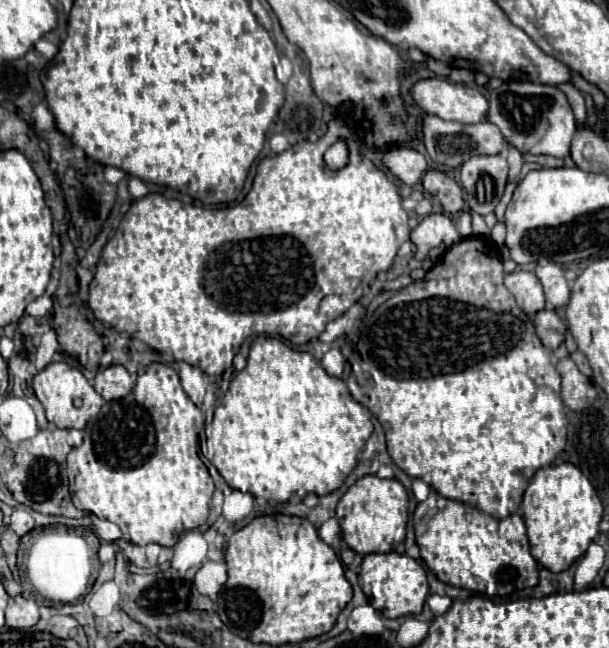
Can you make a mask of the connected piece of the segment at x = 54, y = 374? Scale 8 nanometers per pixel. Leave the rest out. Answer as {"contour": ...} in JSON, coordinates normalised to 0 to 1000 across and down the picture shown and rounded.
{"contour":[[[80,560],[64,573],[54,582],[54,603],[74,631],[77,650],[100,662],[140,662],[143,650],[156,647],[169,625],[169,613],[146,594],[140,579],[110,560]]]}

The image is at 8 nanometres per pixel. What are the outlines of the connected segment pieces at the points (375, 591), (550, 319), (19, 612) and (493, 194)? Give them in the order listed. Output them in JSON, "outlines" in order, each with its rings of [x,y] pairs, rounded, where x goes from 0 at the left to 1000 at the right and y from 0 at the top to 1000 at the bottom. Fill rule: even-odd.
{"outlines":[[[[649,850],[599,856],[593,872],[593,906],[603,927],[635,955],[652,955],[662,949],[688,949],[704,918],[698,878],[678,860],[655,856]]],[[[892,477],[892,480],[882,483],[878,508],[882,508],[882,517],[885,517],[888,529],[898,539],[911,542],[924,529],[928,498],[924,498],[924,492],[908,477]]],[[[28,918],[15,927],[8,952],[18,971],[51,971],[64,958],[64,934],[57,924]]],[[[787,239],[757,255],[757,282],[767,295],[767,313],[780,329],[810,329],[826,304],[833,267],[833,248],[823,239]]]]}

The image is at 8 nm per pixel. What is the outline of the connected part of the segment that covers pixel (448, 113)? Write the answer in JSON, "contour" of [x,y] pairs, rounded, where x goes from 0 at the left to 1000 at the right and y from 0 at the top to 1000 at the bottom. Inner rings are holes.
{"contour":[[[714,119],[688,125],[675,144],[691,168],[731,187],[754,190],[800,187],[803,156],[790,137],[777,137],[760,128],[741,128],[734,122]]]}

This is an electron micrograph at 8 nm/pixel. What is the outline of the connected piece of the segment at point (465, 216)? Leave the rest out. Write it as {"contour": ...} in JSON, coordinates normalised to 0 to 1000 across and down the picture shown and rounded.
{"contour":[[[767,326],[754,329],[754,335],[750,335],[750,353],[754,353],[757,366],[773,366],[777,363],[773,360],[773,332]]]}

